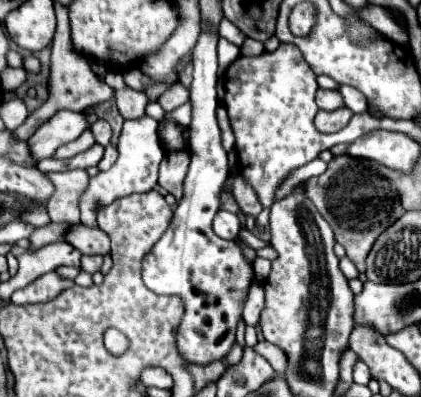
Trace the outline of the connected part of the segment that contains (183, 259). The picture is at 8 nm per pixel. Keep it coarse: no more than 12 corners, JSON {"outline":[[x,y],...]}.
{"outline":[[216,33],[190,87],[192,163],[174,217],[142,261],[178,295],[186,363],[224,359],[252,265],[212,219],[230,175],[216,121]]}

